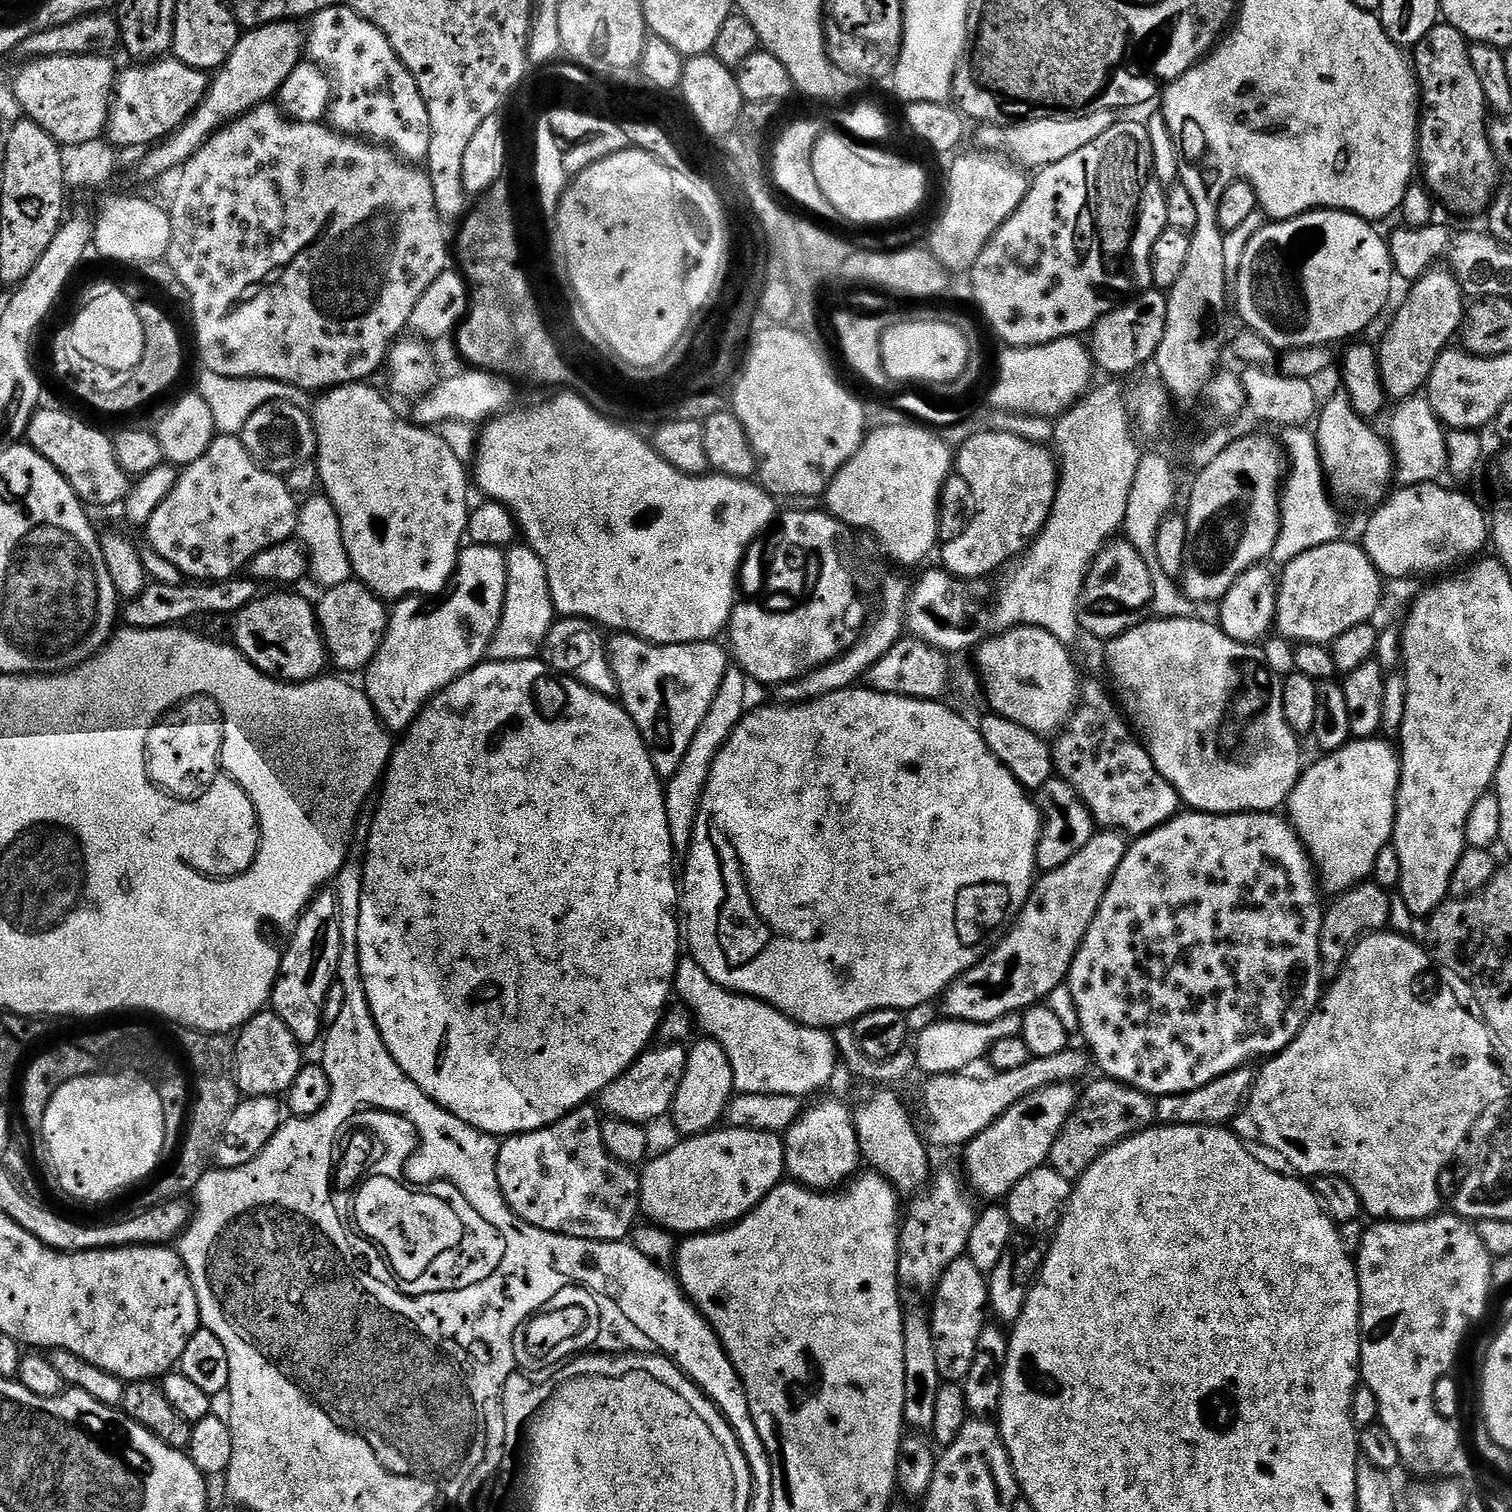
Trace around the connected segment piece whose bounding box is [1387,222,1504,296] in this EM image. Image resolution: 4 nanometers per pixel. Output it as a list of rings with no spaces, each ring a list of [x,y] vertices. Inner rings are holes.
[[[1433,222],[1426,228],[1409,228],[1400,226],[1393,236],[1387,237],[1388,249],[1392,255],[1392,267],[1395,275],[1400,276],[1407,282],[1415,282],[1429,271],[1443,256],[1448,256],[1452,252],[1452,264],[1456,279],[1461,281],[1465,289],[1473,290],[1474,293],[1482,296],[1486,292],[1492,292],[1492,288],[1500,288],[1500,284],[1496,284],[1496,280],[1500,280],[1500,276],[1496,276],[1496,272],[1492,272],[1492,256],[1496,256],[1496,252],[1504,246],[1499,239],[1487,240],[1484,236],[1479,236],[1476,232],[1460,232],[1456,236],[1456,245],[1452,248],[1452,232],[1448,228],[1443,228],[1439,222]],[[1472,264],[1480,264],[1480,272],[1476,272],[1476,268],[1472,268]]]

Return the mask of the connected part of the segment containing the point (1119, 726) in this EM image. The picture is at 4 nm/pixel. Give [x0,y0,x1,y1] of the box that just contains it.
[1050,685,1181,838]

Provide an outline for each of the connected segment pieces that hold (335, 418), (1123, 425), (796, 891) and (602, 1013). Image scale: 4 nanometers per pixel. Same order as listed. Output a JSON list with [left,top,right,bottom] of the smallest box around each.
[[314,383,470,602],[996,383,1142,642],[682,686,1042,1030],[358,658,682,1138]]

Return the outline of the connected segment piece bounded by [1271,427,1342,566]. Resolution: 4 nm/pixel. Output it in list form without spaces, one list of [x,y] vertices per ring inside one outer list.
[[[1287,427],[1282,446],[1288,455],[1288,471],[1281,489],[1280,530],[1272,551],[1271,559],[1278,566],[1288,564],[1298,554],[1316,549],[1341,537],[1340,518],[1330,505],[1331,497],[1320,466],[1320,453],[1317,450],[1315,435],[1303,427]]]

